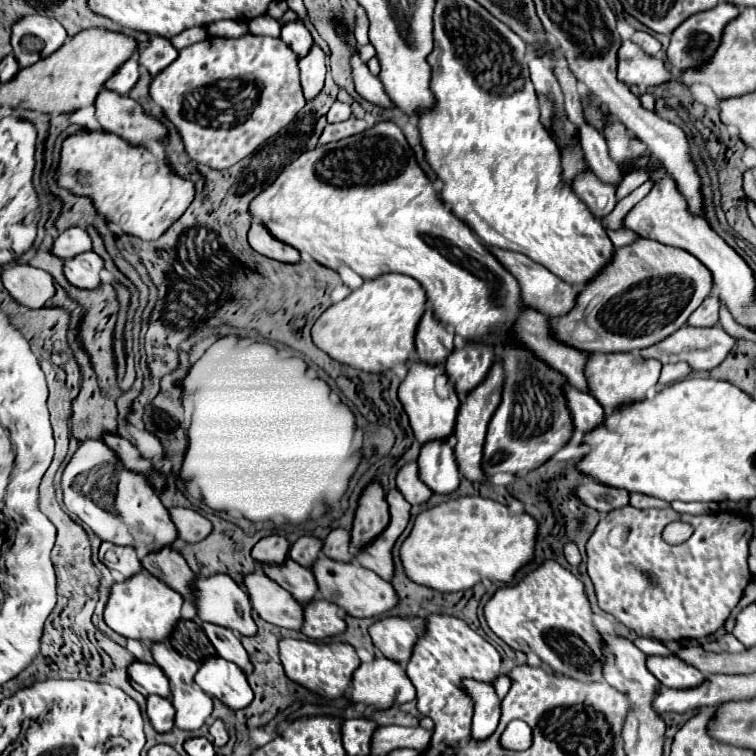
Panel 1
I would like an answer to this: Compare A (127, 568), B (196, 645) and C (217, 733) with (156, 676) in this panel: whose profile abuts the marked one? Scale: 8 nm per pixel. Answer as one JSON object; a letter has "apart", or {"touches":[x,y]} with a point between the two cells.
{"A":"apart","B":"apart","C":"apart"}

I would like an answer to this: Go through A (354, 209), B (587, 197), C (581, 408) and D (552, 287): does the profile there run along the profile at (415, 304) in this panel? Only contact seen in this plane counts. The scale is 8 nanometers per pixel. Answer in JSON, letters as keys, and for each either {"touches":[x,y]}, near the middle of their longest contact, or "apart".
{"A":{"touches":[408,276]},"B":"apart","C":"apart","D":"apart"}

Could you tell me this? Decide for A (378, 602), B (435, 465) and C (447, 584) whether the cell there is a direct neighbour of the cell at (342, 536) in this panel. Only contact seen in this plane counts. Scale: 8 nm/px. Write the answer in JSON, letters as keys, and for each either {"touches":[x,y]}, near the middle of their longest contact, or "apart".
{"A":{"touches":[336,560]},"B":"apart","C":"apart"}

